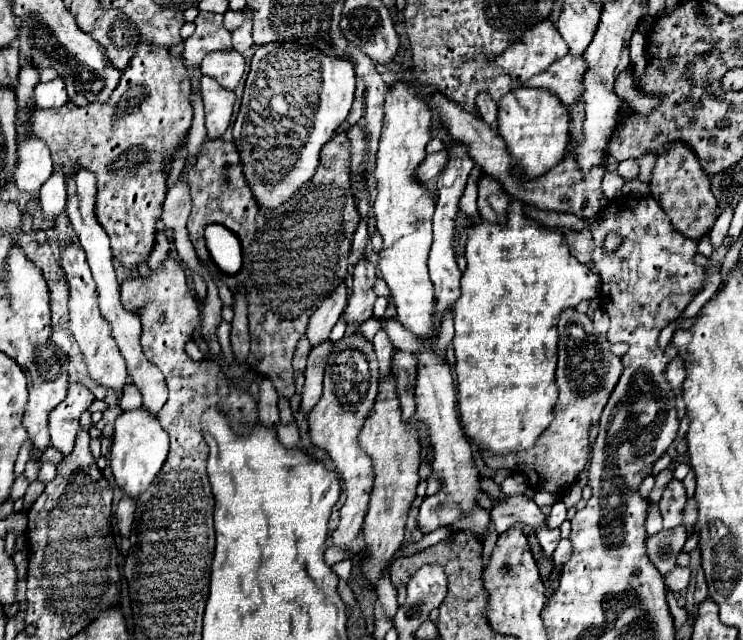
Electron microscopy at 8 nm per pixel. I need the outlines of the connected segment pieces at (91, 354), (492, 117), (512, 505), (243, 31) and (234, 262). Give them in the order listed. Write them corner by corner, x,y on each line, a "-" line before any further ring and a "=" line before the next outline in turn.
67,245
65,251
61,253
61,265
63,265
63,271
67,275
69,291
71,291
71,297
69,297
69,321
71,321
71,325
69,325
69,329
85,355
89,375
99,385
105,385
109,389
123,389
123,385
127,383
127,365
125,365
121,351
117,349
117,343
115,343
113,333
111,333
111,325
99,313
97,287
95,287
95,281
91,277
91,271
89,271
85,251
79,245
=
481,93
477,95
475,105
477,105
477,113
481,115
481,119
497,131
497,103
491,97
487,97
487,93
=
481,477
479,487
483,493
487,493
493,499
491,521
495,523
497,533
503,533
517,523
529,525
533,529
537,529
539,525
545,525
545,515
531,499
523,495
505,495
501,487
487,477
=
243,9
243,15
245,15
243,25
233,33
233,47
239,53
245,53
247,49
253,47
253,39
251,39
251,25
253,25
251,23
251,15
253,15
253,11
251,9
=
209,225
205,229
207,249
215,265
229,275
235,275
241,269
241,245
235,233
221,225

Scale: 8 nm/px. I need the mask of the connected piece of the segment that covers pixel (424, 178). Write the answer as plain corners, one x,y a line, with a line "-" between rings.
437,151
437,153
431,153
423,159
423,163
417,167
415,171
415,177
419,183
427,183
431,181
433,177
437,177
441,171
443,171
443,165
447,165
447,151

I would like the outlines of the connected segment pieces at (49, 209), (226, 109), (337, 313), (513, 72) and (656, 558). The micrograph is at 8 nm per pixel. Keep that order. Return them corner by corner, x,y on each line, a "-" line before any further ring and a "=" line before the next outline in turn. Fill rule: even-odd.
63,167
55,169
55,173
47,179
47,183
41,187
41,209
43,215
53,219
59,217
65,211
65,173
=
203,77
201,79
201,93
205,103
205,127
211,139
217,139
229,127
233,105
235,105
235,91
223,89
215,79
=
339,285
335,293
331,293
331,297
327,297
327,301
323,301
323,305
311,315
307,337
313,347
329,337
333,325
337,323
345,307
347,307
347,285
=
545,19
523,33
523,41
515,41
495,63
503,67
511,77
531,79
543,73
553,61
569,53
567,43
555,29
555,25
=
679,525
669,531
663,529
661,533
647,537
647,555
649,555
651,563
663,575
667,575
667,571
671,571
675,567
675,559
677,559
679,551
683,549
687,537
689,537
689,531
685,525

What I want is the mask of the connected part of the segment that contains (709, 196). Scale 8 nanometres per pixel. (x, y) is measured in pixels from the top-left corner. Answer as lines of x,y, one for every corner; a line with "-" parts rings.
675,145
671,153
657,157
657,165
653,169
651,179
651,197
655,197
663,211
669,215
671,227
685,237
701,239
715,225
717,201
709,189
709,177
703,173
695,153
691,153
687,145

